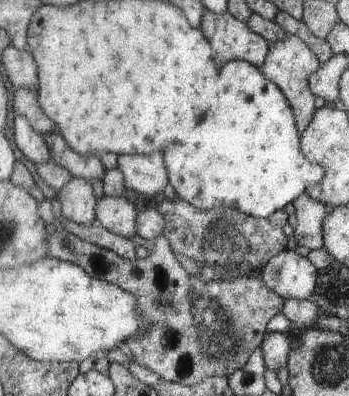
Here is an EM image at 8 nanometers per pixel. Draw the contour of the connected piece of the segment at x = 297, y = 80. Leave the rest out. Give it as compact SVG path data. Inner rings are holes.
M288 35L284 40L276 41L272 44L267 52L267 58L259 66L260 72L273 82L287 98L291 106L298 132L302 135L307 129L308 124L311 123L312 115L315 114L316 106L314 100L316 96L311 91L308 84L308 79L313 72L320 68L321 62L314 56L314 53L302 42L298 36Z

